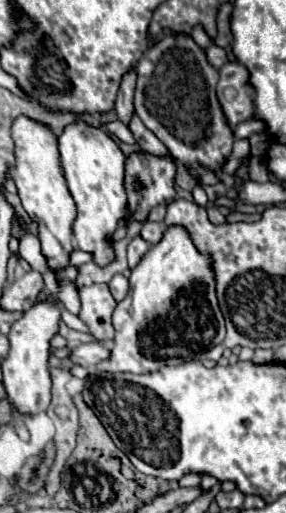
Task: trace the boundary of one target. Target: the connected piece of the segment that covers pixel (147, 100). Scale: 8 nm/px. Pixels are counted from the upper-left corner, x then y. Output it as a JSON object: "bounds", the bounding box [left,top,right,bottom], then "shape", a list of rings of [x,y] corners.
{"bounds":[134,35,234,185],"shape":[[[168,35],[158,41],[138,61],[138,83],[134,95],[134,111],[142,123],[166,145],[170,155],[184,165],[202,185],[216,185],[216,171],[224,167],[232,155],[234,131],[216,99],[218,71],[206,61],[200,49],[188,35]]]}

